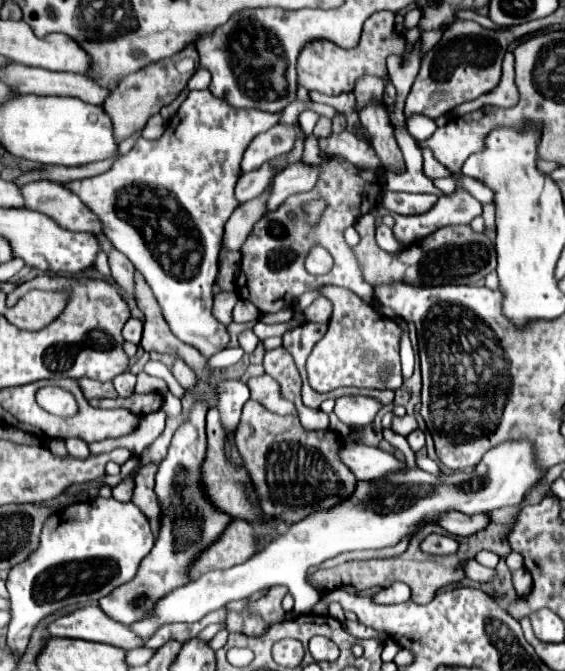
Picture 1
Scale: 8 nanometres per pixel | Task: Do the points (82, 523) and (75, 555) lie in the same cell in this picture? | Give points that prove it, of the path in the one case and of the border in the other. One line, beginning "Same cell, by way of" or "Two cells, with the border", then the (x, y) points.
Same cell, by way of (87, 540)

